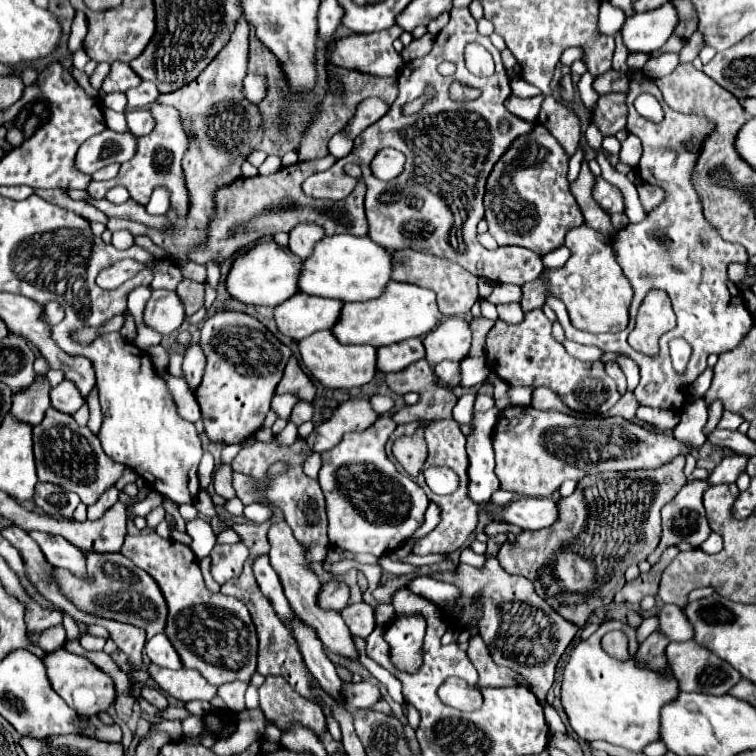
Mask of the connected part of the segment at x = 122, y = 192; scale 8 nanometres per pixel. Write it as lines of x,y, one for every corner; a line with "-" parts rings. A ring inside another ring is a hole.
117,186
117,188
111,188
105,198
107,198
109,202
113,202
113,204
123,204
123,202
127,202
131,196
129,196
129,192
127,192
125,188

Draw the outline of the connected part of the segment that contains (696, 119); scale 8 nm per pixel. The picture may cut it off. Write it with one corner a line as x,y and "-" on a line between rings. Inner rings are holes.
629,82
627,132
635,134
643,142
639,178
661,186
665,190
665,198
657,206
657,210
651,210
647,214
643,222
621,228
613,238
615,260
635,290
629,326
627,330
617,334
589,334
575,330
571,326
567,309
559,298
547,296
547,306
557,314
567,340
573,340
583,346
597,346
603,352
621,352
637,362
641,380
635,388
635,398
641,406
681,410
687,402
687,396
683,396
683,388
691,386
695,378
707,368
707,356
713,352
721,354
723,350
733,350
741,340
741,336
745,334
745,330
749,330
749,326
755,324
753,316
749,314
743,302
741,290
727,278
727,266
731,262
747,262
749,256
745,254
743,246
717,238
713,226
705,222
701,214
701,204
697,202
697,194
693,190
693,184
689,182
689,174
701,150
701,142
709,134
709,130
713,130
713,124
701,116
687,116
671,108
663,108
665,120
661,124
653,124
643,116
639,116
637,110
633,108
633,100
643,92
649,92
659,102
663,102
663,96
653,82
643,84
-
649,290
665,290
677,314
677,328
661,338
661,352
657,357
645,356
634,350
627,342
629,330
633,330
633,318
637,316
641,300
-
673,338
687,340
693,350
683,376
675,374
669,360
669,342

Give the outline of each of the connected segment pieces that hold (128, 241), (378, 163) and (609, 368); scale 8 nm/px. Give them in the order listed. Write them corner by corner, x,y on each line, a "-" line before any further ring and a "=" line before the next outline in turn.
117,230
113,232
113,240
111,244
119,250
125,250
125,248
131,248
133,246
133,234
129,230
=
383,150
379,152
379,156
375,156
373,162
373,174
381,180
391,180
397,174
401,174
405,164
405,156
397,150
=
607,362
607,364
605,364
605,372
617,382
617,390
619,390
619,394
623,394
623,392
625,392
625,376
623,376
621,368
619,368
615,362

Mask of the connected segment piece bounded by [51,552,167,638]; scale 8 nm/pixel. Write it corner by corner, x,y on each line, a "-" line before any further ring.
85,552
87,556
87,578
79,578
69,570
53,568
53,578
61,588
61,594
81,612
87,612
97,618
117,620
141,626
147,632
147,638
163,632
167,606
157,582
145,574
145,570
137,568
123,554
101,554
101,552

